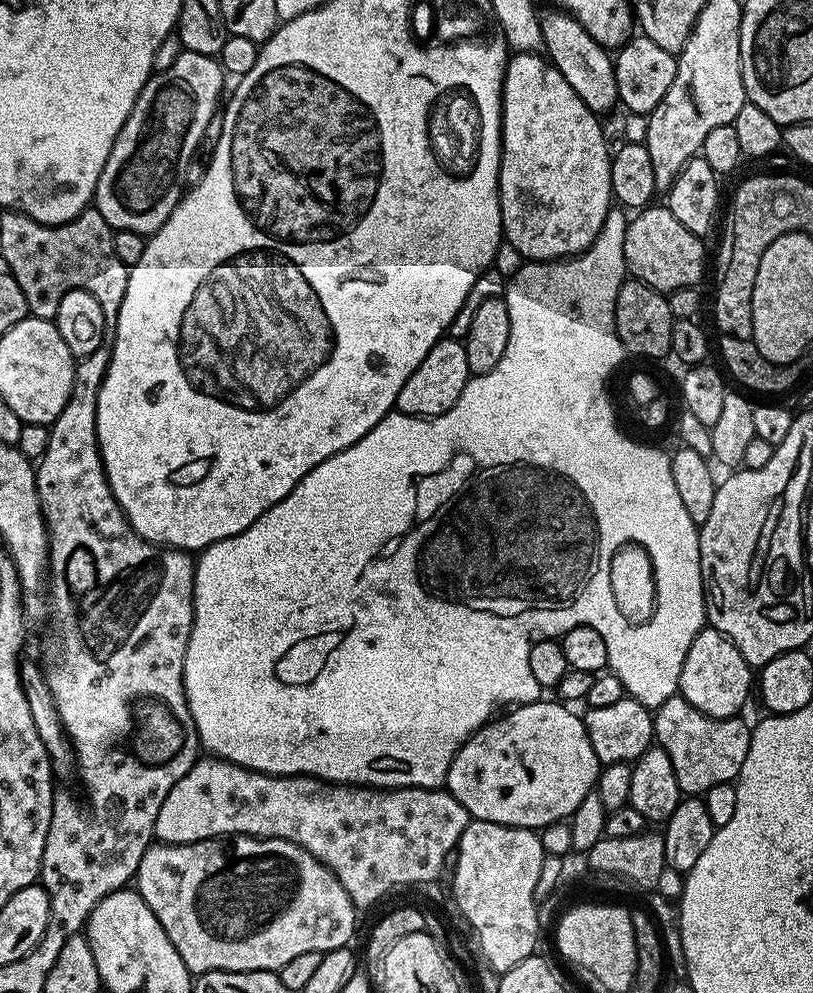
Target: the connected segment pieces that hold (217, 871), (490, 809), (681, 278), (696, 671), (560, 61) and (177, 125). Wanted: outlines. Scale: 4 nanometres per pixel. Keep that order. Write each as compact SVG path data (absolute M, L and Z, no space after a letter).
M233 836L193 844L154 842L142 854L134 888L154 910L154 918L162 922L174 950L182 954L182 962L193 974L276 972L301 954L343 948L356 932L358 909L342 890L342 882L318 858L285 840Z
M541 698L535 700L532 704L522 704L505 711L508 713L501 720L499 718L493 719L491 722L485 724L483 728L479 728L458 750L454 762L450 762L446 790L451 796L458 798L458 802L462 802L462 806L466 806L471 819L485 820L486 822L494 822L495 824L505 824L511 828L541 830L550 826L552 823L567 821L574 814L574 810L578 810L578 806L582 806L582 798L586 798L586 794L593 792L596 787L596 780L600 776L602 765L599 758L594 754L594 746L590 746L590 738L586 734L584 721L579 715L575 716L568 709L571 707L567 703L557 702L555 699L552 700Z
M667 206L639 209L629 219L624 242L624 267L635 279L656 292L677 292L679 288L696 288L704 276L704 243L690 234Z
M703 628L694 638L694 642L690 642L690 650L686 650L679 695L702 714L719 720L730 720L739 713L736 711L747 702L752 690L754 692L754 669L746 662L746 658L742 658L742 654L738 654L734 642L730 642L730 638L723 636L717 628Z
M551 10L539 17L540 37L544 42L543 51L547 59L570 82L570 87L574 89L574 94L586 102L586 106L591 112L604 114L607 108L617 107L620 95L618 94L618 82L616 81L616 65L609 49L603 48L574 17L569 16L564 10Z
M181 51L178 59L169 68L159 69L149 76L146 86L134 102L132 113L117 134L110 150L110 158L106 158L106 166L98 178L94 207L102 214L102 218L106 218L113 230L136 232L147 238L168 221L185 191L184 175L188 172L188 163L200 148L200 140L210 118L217 115L224 80L226 81L226 73L217 57L185 51Z

